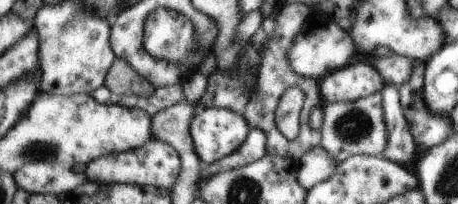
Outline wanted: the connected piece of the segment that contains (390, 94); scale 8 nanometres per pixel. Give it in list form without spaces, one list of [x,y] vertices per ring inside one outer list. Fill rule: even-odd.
[[[386,84],[382,93],[383,117],[387,128],[387,147],[380,156],[396,165],[413,164],[417,143],[410,133],[402,108],[399,104],[399,91],[392,84]]]

